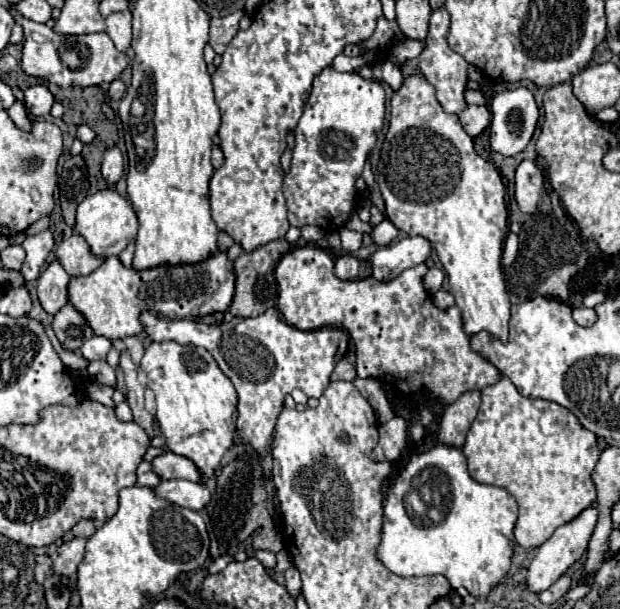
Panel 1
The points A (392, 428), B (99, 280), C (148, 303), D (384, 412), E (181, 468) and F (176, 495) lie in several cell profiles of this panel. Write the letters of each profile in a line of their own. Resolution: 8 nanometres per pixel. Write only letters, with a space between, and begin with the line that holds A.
A
B C
D
E
F

